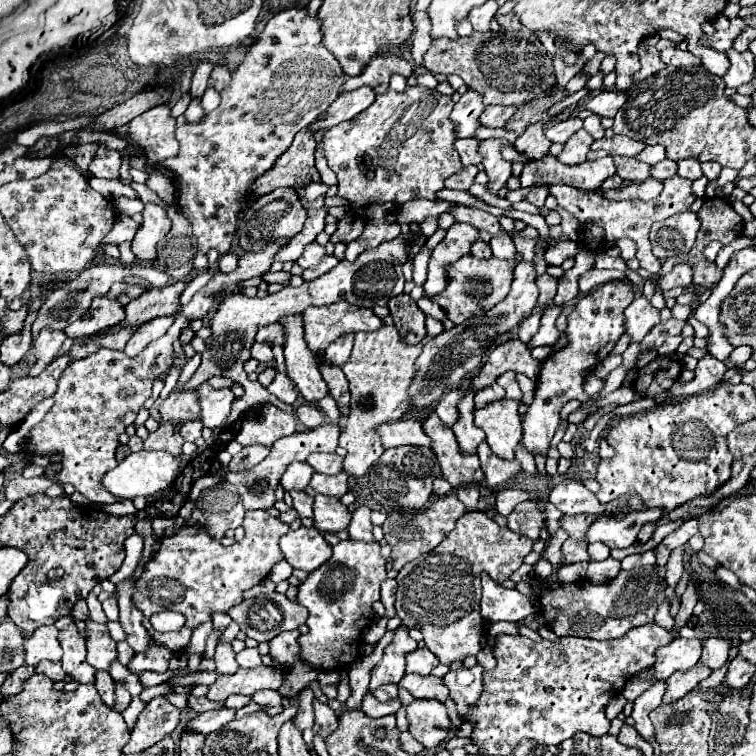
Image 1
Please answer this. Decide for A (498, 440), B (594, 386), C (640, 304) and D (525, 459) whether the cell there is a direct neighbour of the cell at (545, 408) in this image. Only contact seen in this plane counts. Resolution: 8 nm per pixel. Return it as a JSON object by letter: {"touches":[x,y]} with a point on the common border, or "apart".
{"A":{"touches":[522,431]},"B":{"touches":[584,389]},"C":{"touches":[624,315]},"D":{"touches":[525,448]}}

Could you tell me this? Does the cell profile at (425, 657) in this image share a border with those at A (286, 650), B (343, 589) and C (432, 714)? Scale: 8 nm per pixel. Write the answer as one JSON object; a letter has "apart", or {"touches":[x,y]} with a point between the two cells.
{"A":"apart","B":"apart","C":"apart"}

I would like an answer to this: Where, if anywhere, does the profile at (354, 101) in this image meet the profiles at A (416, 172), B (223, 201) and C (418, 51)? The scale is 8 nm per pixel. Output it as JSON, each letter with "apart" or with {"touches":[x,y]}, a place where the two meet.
{"A":{"touches":[354,115]},"B":{"touches":[324,109]},"C":"apart"}

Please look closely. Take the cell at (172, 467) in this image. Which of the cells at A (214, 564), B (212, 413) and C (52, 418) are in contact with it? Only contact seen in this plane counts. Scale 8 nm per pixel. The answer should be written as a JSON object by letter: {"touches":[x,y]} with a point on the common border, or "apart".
{"A":"apart","B":"apart","C":{"touches":[107,488]}}

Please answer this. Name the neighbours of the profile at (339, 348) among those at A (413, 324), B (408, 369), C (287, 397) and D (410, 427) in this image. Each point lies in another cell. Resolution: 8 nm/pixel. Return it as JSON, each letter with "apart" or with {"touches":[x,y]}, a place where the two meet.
{"A":"apart","B":{"touches":[350,351]},"C":"apart","D":"apart"}

